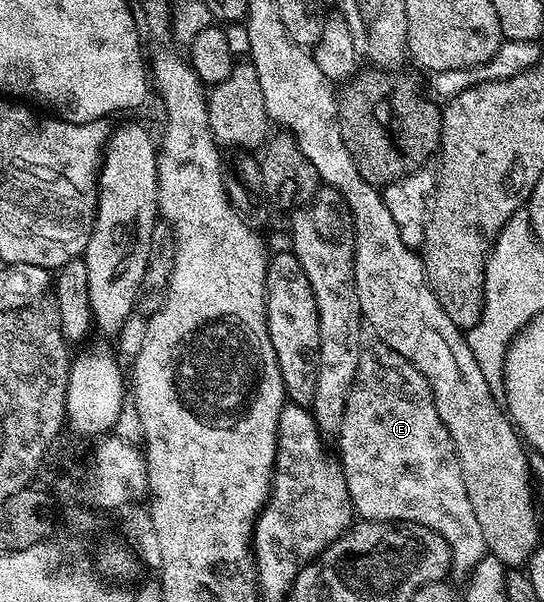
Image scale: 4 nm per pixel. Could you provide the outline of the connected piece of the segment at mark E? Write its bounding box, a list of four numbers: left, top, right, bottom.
[339,343,487,578]

